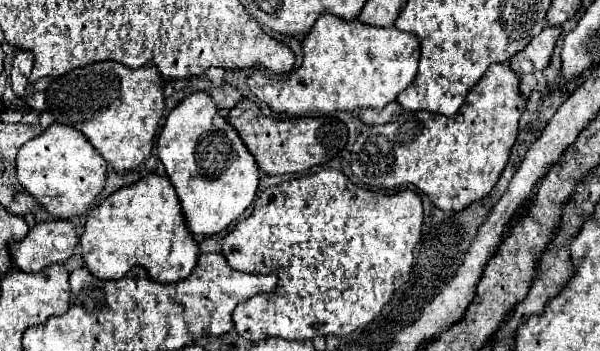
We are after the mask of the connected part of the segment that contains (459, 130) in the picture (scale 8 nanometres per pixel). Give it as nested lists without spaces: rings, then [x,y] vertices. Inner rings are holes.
[[[494,64],[494,66],[490,66],[490,70],[486,70],[486,74],[478,80],[478,84],[468,92],[462,110],[460,110],[456,116],[452,116],[452,118],[444,118],[442,114],[438,116],[438,114],[430,114],[430,112],[422,112],[422,110],[420,110],[420,112],[408,112],[408,110],[404,110],[394,122],[388,122],[388,124],[384,124],[384,126],[366,126],[366,128],[360,132],[360,136],[356,138],[356,142],[354,142],[354,150],[352,150],[352,172],[354,172],[354,174],[358,176],[358,180],[364,182],[366,186],[382,188],[382,190],[384,190],[384,188],[396,188],[396,186],[410,184],[410,186],[420,188],[420,190],[434,202],[434,206],[438,206],[440,210],[462,210],[462,208],[466,208],[470,202],[484,198],[484,196],[494,188],[494,184],[498,182],[498,176],[500,176],[500,172],[504,170],[504,166],[506,166],[506,162],[508,162],[510,148],[512,148],[514,142],[516,142],[516,136],[518,136],[518,122],[520,122],[524,110],[526,110],[526,98],[524,98],[522,92],[520,92],[520,78],[510,70],[510,66],[506,66],[506,64]]]

